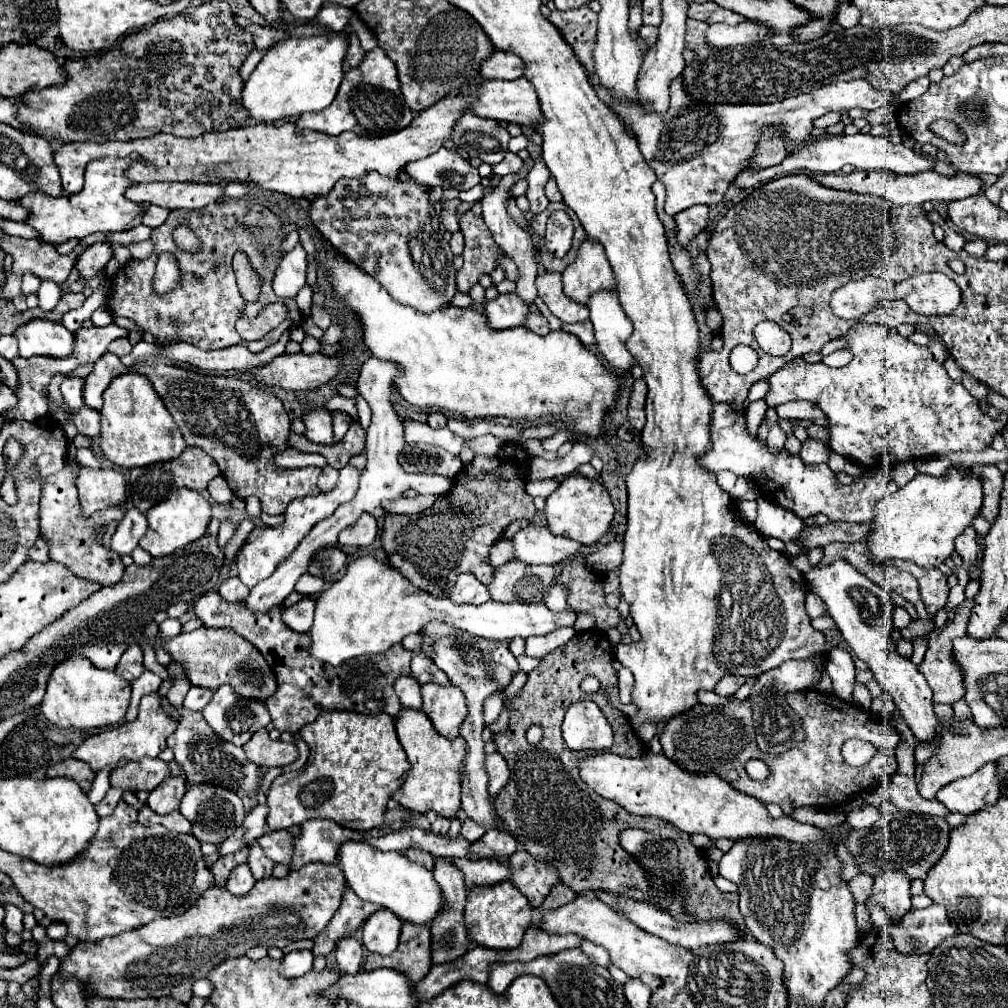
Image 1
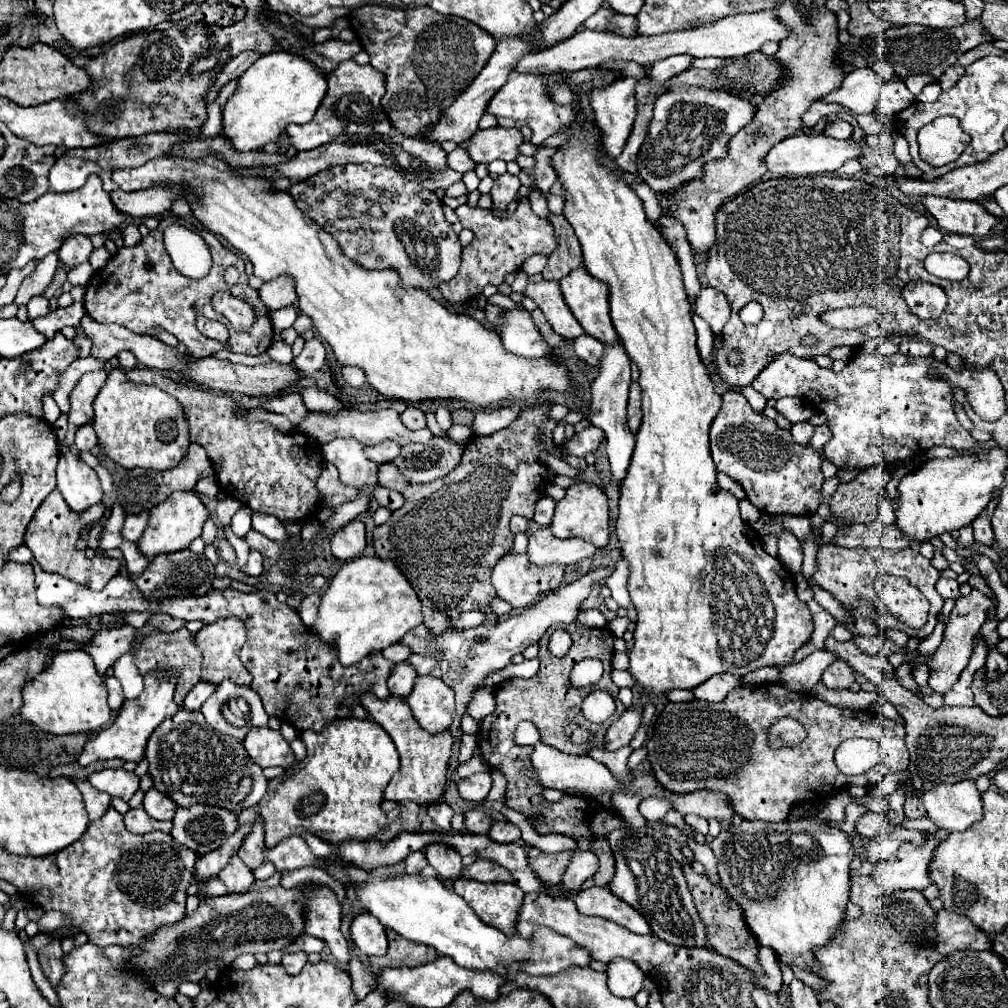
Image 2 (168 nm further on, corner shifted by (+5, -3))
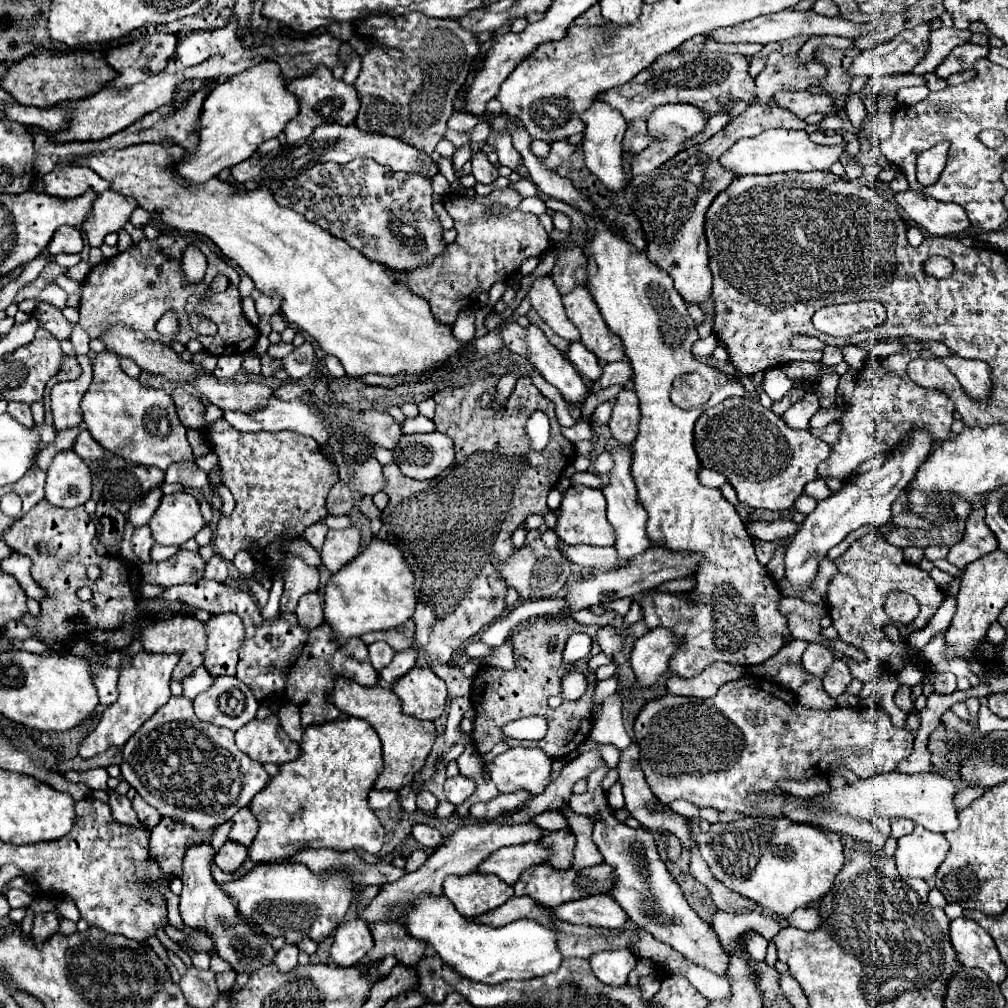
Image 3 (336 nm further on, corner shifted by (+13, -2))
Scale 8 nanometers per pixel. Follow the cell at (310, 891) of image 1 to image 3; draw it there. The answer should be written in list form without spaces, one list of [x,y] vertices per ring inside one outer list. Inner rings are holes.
[[[194,930],[188,938],[186,938],[186,944],[194,950],[202,950],[202,952],[208,952],[210,948],[214,948],[212,944],[212,938],[206,934],[206,932],[200,932],[200,930]]]

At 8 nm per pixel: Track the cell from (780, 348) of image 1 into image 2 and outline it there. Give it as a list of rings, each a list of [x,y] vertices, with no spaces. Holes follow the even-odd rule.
[[[856,351],[844,371],[834,373],[818,367],[812,359],[780,353],[762,369],[752,387],[766,399],[800,397],[814,403],[826,415],[826,425],[832,431],[832,439],[824,447],[826,459],[838,469],[866,469],[906,461],[934,445],[972,451],[976,447],[974,437],[960,425],[954,411],[956,387],[966,389],[968,399],[984,419],[1002,415],[1002,385],[992,371],[970,373],[964,369],[956,373],[946,363],[936,363],[940,361],[934,357],[908,357],[904,353],[878,357],[876,353]]]

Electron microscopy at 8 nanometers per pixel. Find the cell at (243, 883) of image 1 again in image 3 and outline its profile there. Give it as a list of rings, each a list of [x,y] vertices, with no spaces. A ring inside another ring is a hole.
[[[226,840],[226,844],[220,848],[220,852],[214,858],[214,862],[224,872],[236,872],[244,860],[246,860],[246,848],[232,840]]]

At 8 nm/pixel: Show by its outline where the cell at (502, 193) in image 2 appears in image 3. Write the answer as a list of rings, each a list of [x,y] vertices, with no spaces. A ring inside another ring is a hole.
[[[482,150],[474,152],[470,162],[472,162],[472,176],[476,178],[476,182],[490,184],[490,182],[494,182],[498,178],[498,170],[496,170],[494,164],[490,164],[486,152],[482,152]]]

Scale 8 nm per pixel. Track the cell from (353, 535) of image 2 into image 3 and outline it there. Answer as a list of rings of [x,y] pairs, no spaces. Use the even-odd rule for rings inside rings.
[[[352,526],[348,530],[330,530],[322,546],[322,564],[334,574],[346,566],[360,552],[360,532]]]

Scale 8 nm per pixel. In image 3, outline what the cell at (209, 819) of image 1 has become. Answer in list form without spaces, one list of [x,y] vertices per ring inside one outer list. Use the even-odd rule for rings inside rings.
[[[162,818],[160,824],[150,830],[150,856],[166,874],[180,878],[186,848],[210,838],[212,832],[202,834],[190,826],[174,822],[172,818]]]

